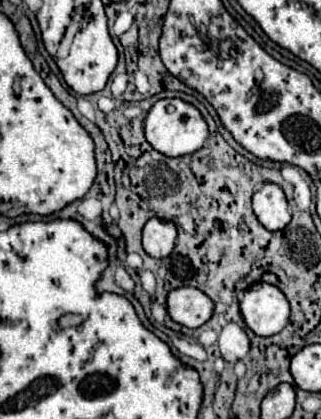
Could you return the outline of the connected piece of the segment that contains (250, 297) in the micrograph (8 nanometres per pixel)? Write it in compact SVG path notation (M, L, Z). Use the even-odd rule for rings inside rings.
M257 282L245 290L241 314L257 336L273 336L289 322L289 302L283 292L267 282Z

